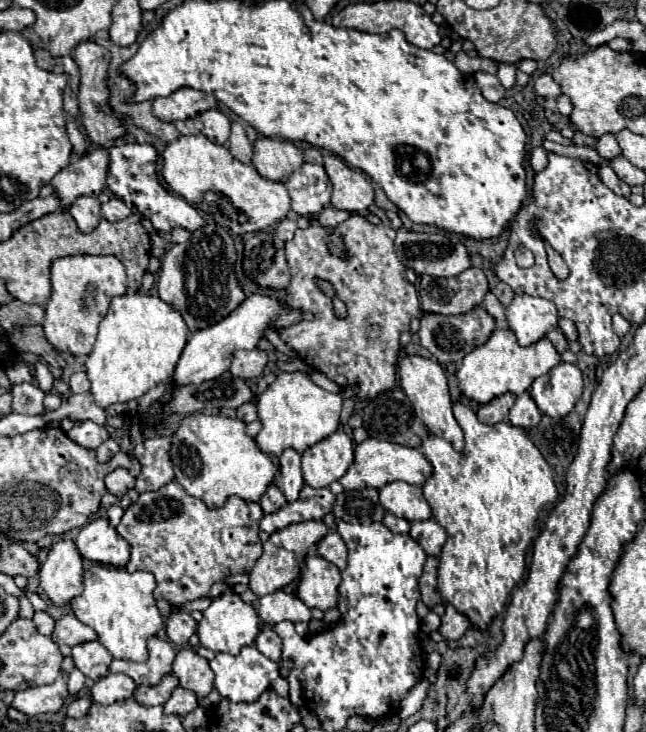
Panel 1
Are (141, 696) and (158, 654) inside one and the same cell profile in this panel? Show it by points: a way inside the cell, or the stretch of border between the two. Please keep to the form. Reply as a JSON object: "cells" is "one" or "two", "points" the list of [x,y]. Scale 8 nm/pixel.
{"cells":"two","points":[[138,685],[154,686],[155,684],[158,684],[167,674],[172,673]]}

